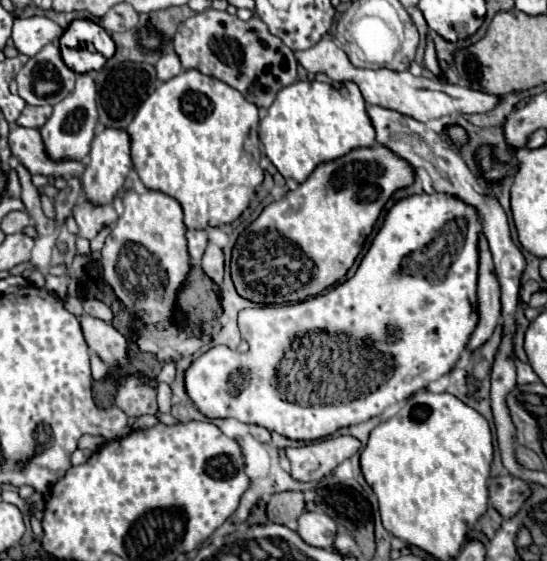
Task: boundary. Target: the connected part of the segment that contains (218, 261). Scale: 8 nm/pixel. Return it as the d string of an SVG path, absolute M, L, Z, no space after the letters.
M208 244L206 252L202 256L202 270L216 284L222 284L222 276L224 276L224 254L222 254L222 250L216 244Z

